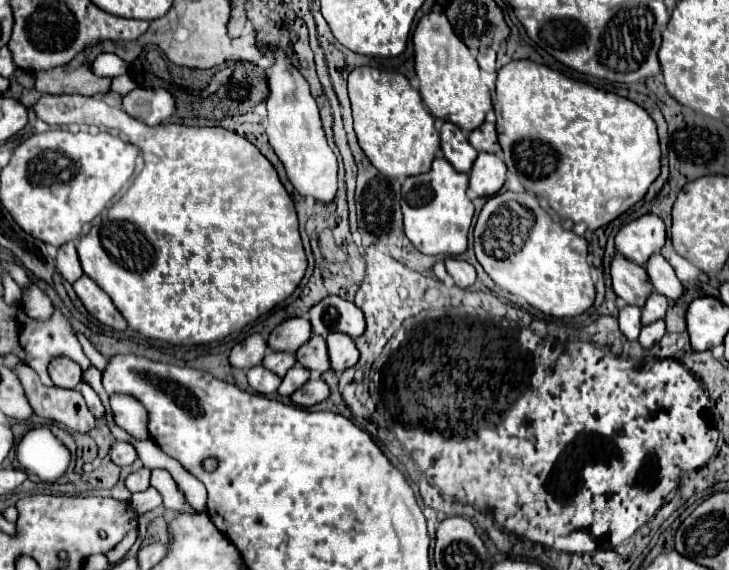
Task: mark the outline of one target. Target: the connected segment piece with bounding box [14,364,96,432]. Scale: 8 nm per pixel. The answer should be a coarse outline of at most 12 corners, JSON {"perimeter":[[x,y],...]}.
{"perimeter":[[26,364],[18,378],[38,416],[72,432],[96,418],[78,390],[44,386]]}

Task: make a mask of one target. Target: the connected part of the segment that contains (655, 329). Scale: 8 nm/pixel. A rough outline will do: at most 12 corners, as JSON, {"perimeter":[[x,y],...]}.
{"perimeter":[[664,320],[642,328],[638,342],[652,348],[666,334]]}

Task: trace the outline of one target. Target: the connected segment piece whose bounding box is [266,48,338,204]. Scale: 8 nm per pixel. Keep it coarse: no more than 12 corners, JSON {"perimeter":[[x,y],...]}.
{"perimeter":[[278,48],[270,146],[304,198],[330,204],[338,164],[306,78]]}

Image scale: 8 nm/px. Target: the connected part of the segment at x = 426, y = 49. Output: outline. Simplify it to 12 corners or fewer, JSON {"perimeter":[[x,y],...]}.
{"perimeter":[[444,14],[412,36],[420,94],[464,132],[492,110],[472,52]]}

